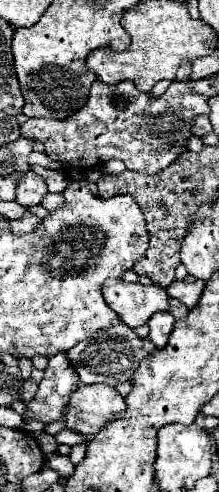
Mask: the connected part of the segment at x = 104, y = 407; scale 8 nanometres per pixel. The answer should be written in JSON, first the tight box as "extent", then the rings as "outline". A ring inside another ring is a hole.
{"extent":[65,384,125,440],"outline":[[[107,384],[81,386],[81,390],[75,390],[69,398],[69,406],[65,408],[65,426],[91,440],[91,436],[111,420],[111,416],[117,416],[123,410],[125,400],[115,388]],[[73,408],[79,412],[71,412]]]}

